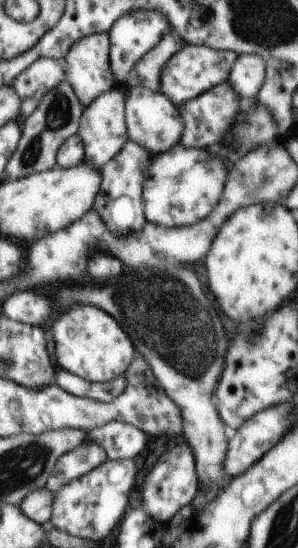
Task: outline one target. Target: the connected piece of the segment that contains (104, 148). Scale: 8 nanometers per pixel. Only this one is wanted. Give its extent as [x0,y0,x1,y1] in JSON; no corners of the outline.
[78,88,127,170]

